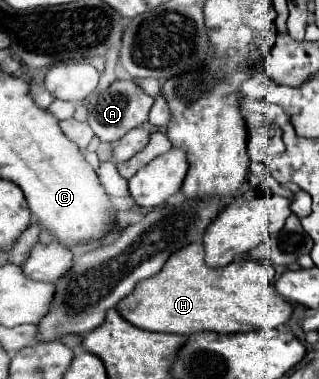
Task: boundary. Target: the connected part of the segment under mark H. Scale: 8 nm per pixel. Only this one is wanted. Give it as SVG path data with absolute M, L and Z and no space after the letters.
M191 243L173 253L165 267L147 281L137 285L137 291L117 305L117 311L129 323L159 333L193 335L197 331L213 333L247 333L255 329L277 329L293 317L295 305L281 299L273 287L273 267L265 261L237 259L223 269L205 265L201 243Z

